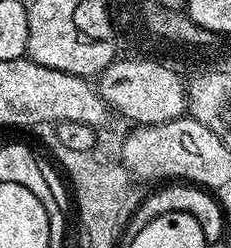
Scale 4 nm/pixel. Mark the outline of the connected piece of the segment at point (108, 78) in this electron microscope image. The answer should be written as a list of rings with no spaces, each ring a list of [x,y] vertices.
[[[112,61],[96,78],[98,94],[115,114],[149,127],[175,121],[188,109],[188,85],[170,65],[160,61]]]

